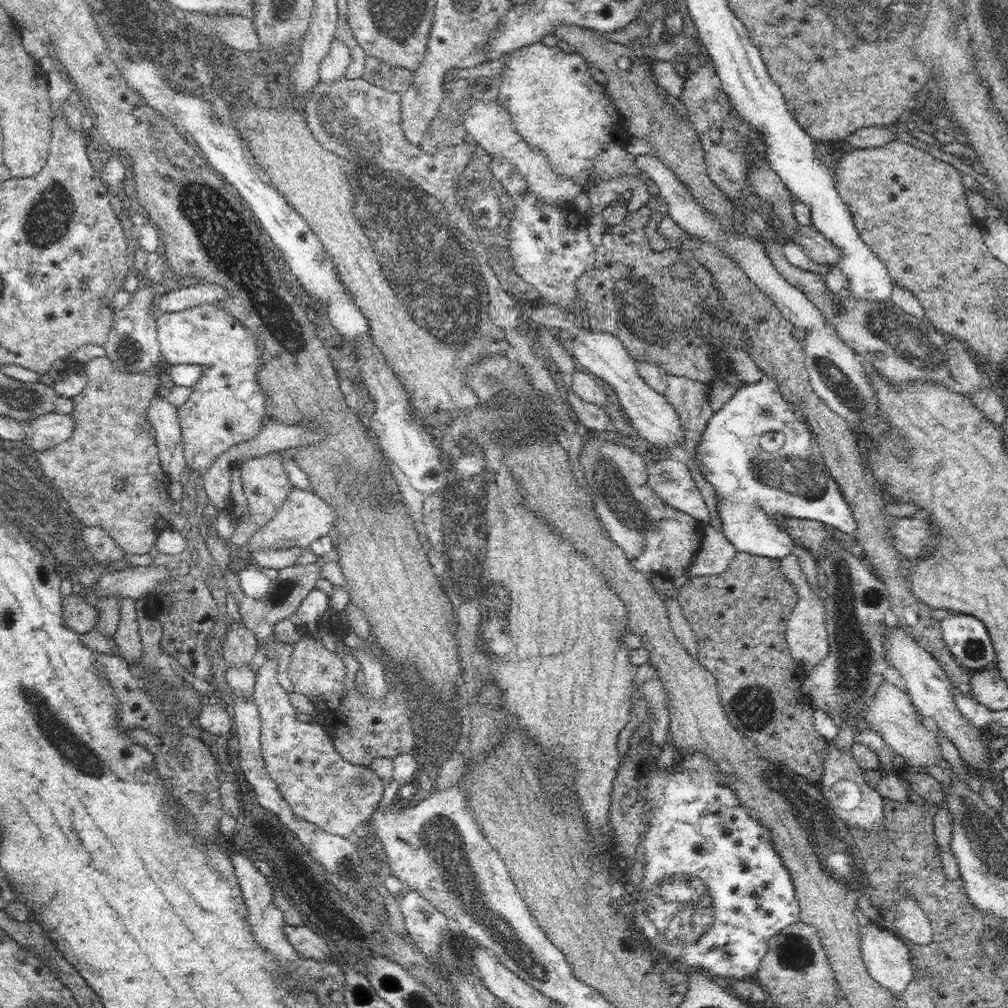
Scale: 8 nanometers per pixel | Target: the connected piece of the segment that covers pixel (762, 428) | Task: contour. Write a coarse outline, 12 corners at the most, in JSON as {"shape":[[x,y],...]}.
{"shape":[[769,374],[695,458],[737,552],[794,553],[780,518],[854,536],[817,437]]}

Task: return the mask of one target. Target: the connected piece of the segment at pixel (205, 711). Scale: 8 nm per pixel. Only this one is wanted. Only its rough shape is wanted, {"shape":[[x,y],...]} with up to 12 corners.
{"shape":[[217,699],[201,708],[196,724],[214,737],[230,732],[231,710]]}

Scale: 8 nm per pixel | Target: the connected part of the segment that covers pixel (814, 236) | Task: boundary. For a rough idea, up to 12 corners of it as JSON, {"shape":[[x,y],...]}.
{"shape":[[814,225],[798,226],[798,241],[812,260],[836,266],[840,247]]}

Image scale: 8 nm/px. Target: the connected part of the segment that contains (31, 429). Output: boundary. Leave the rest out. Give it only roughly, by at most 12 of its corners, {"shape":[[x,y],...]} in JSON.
{"shape":[[58,411],[24,423],[24,442],[36,454],[68,440],[76,428]]}

